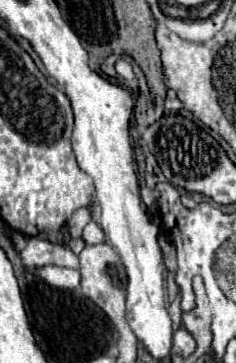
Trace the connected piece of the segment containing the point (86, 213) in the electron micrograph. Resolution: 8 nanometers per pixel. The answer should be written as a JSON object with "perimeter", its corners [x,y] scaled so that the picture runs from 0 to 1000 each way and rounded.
{"perimeter":[[[343,570],[335,581],[318,581],[309,598],[301,598],[292,614],[284,614],[301,653],[343,653],[343,636],[352,636],[352,625],[360,625],[377,609],[386,609],[386,581],[377,581],[369,570]]]}

